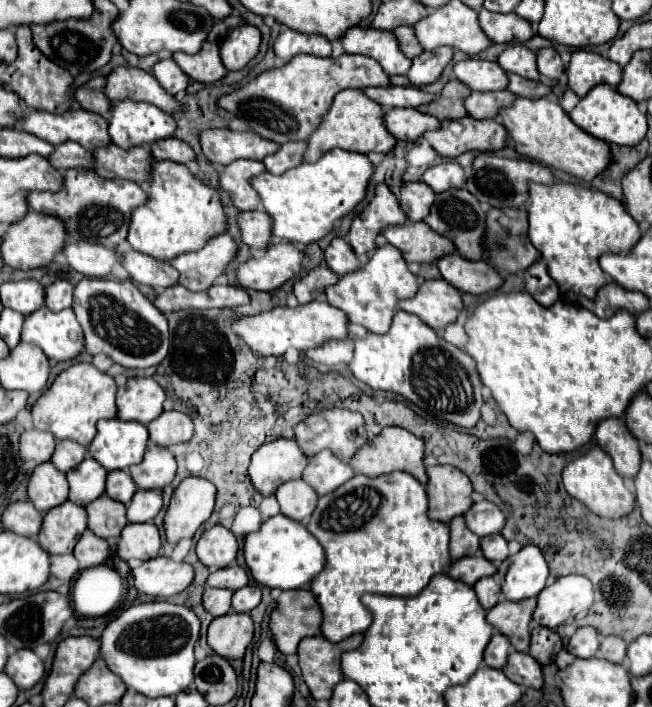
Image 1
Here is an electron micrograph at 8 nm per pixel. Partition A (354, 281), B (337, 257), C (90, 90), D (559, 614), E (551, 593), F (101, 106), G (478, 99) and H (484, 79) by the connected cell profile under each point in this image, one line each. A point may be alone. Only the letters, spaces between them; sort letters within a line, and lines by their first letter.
A
B
C F
D E
G
H

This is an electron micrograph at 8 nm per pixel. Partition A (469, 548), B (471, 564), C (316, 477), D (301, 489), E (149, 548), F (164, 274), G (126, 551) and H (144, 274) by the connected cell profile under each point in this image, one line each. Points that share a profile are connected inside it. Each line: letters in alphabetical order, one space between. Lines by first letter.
A
B
C
D
E G
F H

